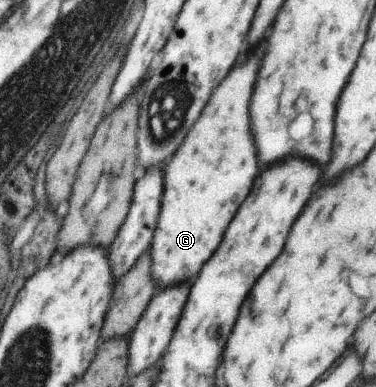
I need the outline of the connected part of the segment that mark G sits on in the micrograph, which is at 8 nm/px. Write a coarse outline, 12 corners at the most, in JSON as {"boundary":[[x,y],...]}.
{"boundary":[[265,46],[165,164],[151,276],[191,280],[257,176],[247,104]]}

